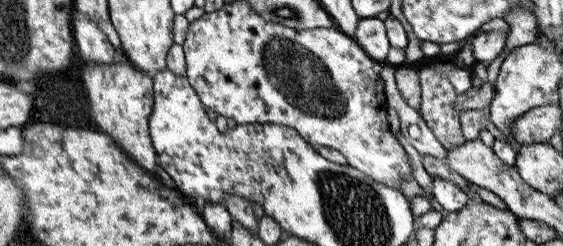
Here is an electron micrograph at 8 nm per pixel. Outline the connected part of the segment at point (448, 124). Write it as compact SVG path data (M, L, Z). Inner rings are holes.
M425 67L418 73L421 85L418 111L441 146L451 152L466 141L461 130L460 112L454 105L460 96L451 81L434 68Z

